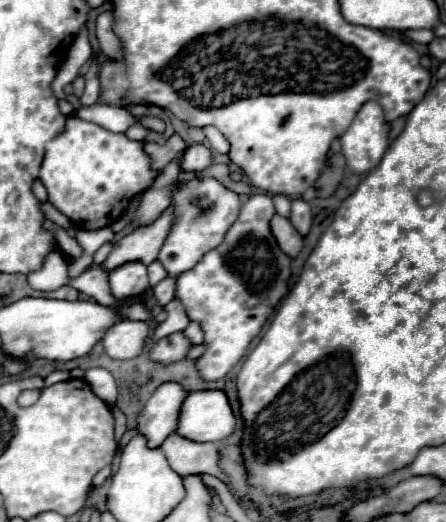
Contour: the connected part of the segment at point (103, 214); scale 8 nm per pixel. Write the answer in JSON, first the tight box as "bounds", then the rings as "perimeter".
{"bounds":[39,116,157,230],"perimeter":[[[77,116],[67,118],[63,134],[47,144],[39,174],[47,188],[49,202],[85,230],[97,230],[113,224],[127,208],[127,202],[137,192],[147,190],[155,176],[157,174],[149,170],[149,158],[143,152],[143,142],[129,140],[125,134],[109,132]]]}

